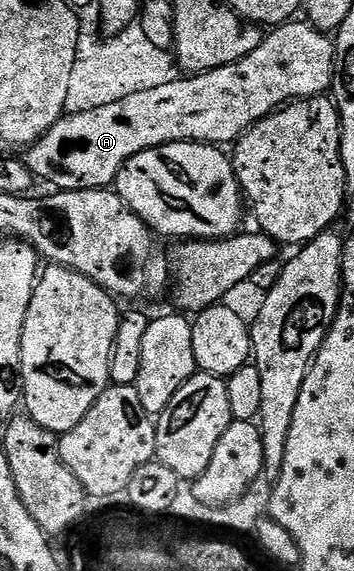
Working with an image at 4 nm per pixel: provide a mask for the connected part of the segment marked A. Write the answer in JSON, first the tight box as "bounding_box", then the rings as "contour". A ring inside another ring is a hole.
{"bounding_box":[25,19,336,190],"contour":[[[291,19],[263,36],[260,47],[244,59],[207,73],[186,75],[164,87],[138,91],[119,102],[95,110],[67,112],[36,144],[25,150],[26,166],[39,182],[47,181],[55,190],[108,189],[117,182],[118,172],[140,151],[177,141],[201,141],[207,145],[229,146],[260,119],[276,113],[292,101],[323,96],[331,88],[336,62],[334,42],[327,34],[302,19]]]}

